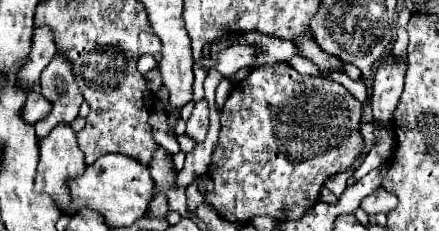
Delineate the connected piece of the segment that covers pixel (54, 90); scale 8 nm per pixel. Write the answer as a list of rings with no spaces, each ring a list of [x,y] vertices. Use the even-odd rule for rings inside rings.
[[[55,56],[51,64],[43,70],[41,86],[43,86],[43,96],[51,102],[53,108],[49,116],[33,124],[39,140],[43,140],[57,124],[61,122],[71,124],[71,120],[77,118],[79,106],[83,102],[83,96],[71,72],[71,62],[63,56]]]

